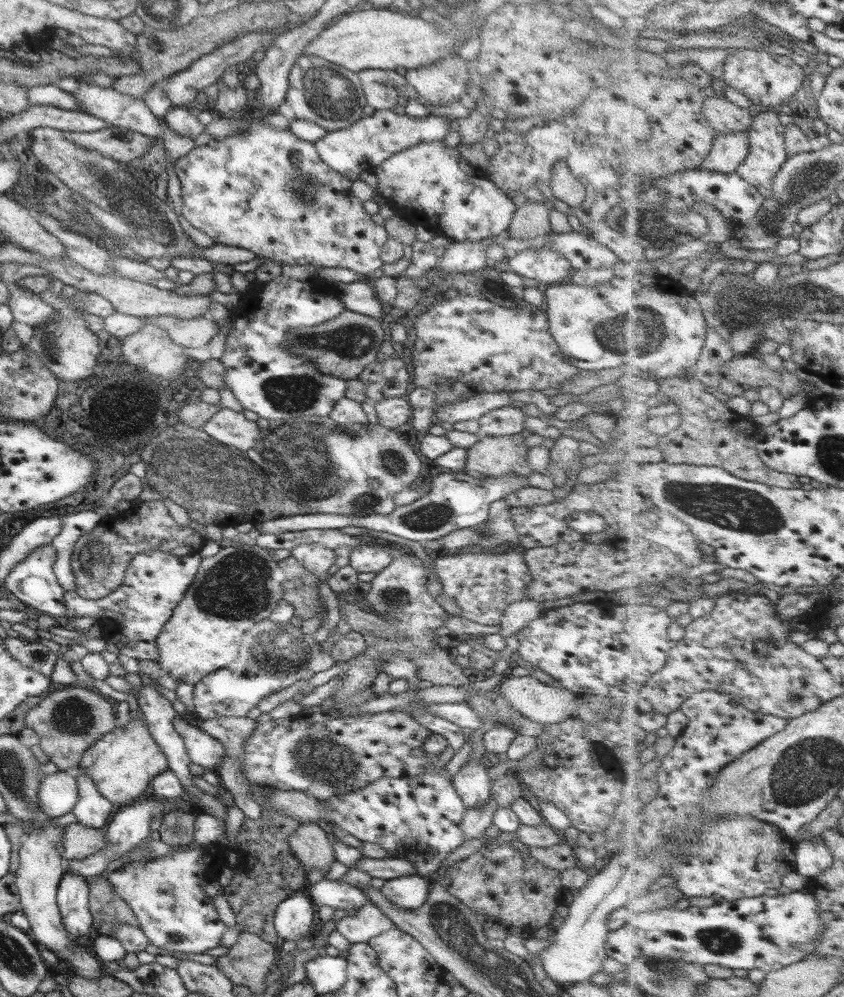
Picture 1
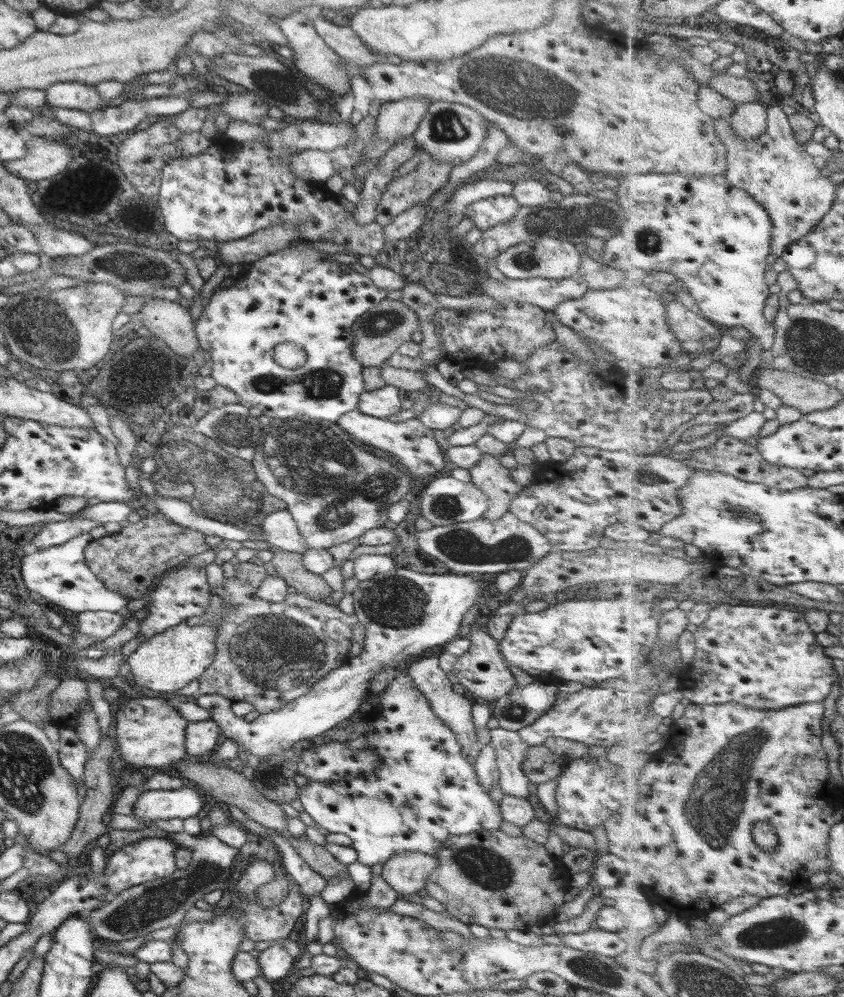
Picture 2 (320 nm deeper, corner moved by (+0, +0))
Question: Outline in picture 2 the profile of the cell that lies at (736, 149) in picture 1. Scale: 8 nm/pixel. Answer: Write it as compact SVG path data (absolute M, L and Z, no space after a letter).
M757 101L740 103L729 120L732 130L745 141L761 136L768 127L768 107Z

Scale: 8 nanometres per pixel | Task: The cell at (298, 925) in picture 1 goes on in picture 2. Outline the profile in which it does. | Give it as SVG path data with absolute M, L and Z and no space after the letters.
M277 941L274 946L269 946L261 951L257 960L260 975L267 981L279 980L295 973L293 966L296 959L287 954L282 946L282 941Z

